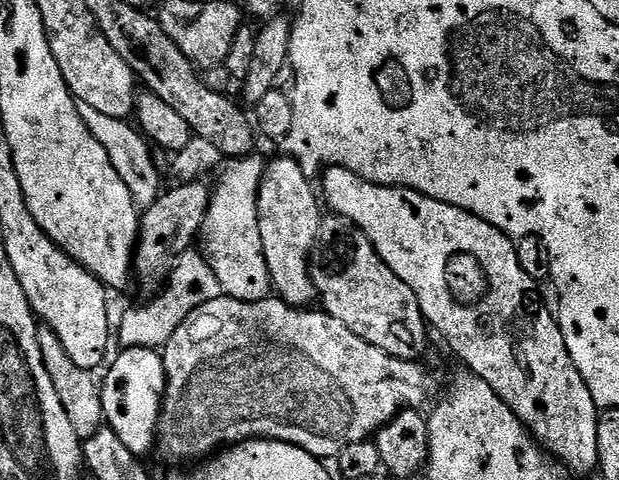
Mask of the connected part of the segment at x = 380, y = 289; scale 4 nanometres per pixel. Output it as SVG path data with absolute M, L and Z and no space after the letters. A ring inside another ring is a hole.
M327 214L320 219L319 233L315 239L315 249L310 254L311 277L315 283L322 311L327 312L337 322L345 322L357 338L365 338L373 346L385 350L385 354L393 354L402 360L418 361L419 355L427 348L427 332L429 325L423 319L423 311L409 286L389 270L389 266L375 253L373 242L349 218Z

